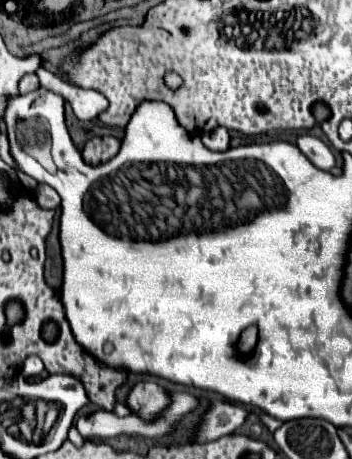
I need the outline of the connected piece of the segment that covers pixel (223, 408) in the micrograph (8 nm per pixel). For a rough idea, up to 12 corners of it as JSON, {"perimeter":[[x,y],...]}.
{"perimeter":[[215,401],[197,443],[233,433],[245,423],[243,405]]}

